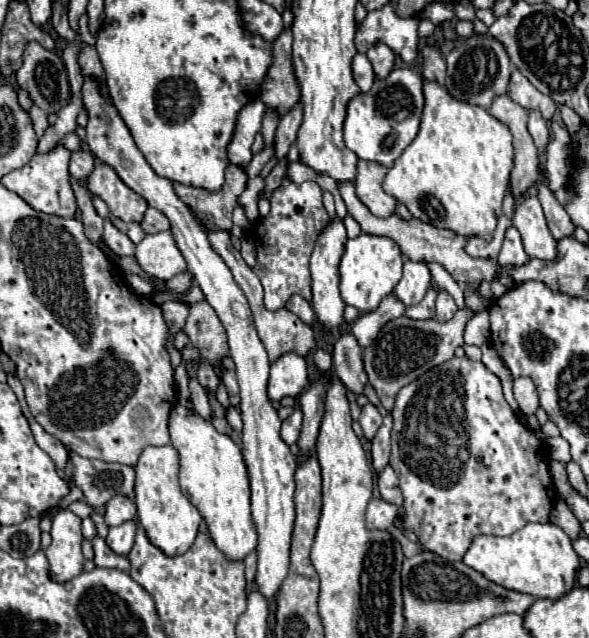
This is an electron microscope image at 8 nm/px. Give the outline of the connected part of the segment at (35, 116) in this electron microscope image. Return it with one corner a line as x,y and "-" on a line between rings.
36,104
30,108
30,116
34,122
34,130
38,136
42,136
42,132
48,128
48,120
46,120
46,112
42,112
42,108
38,108

